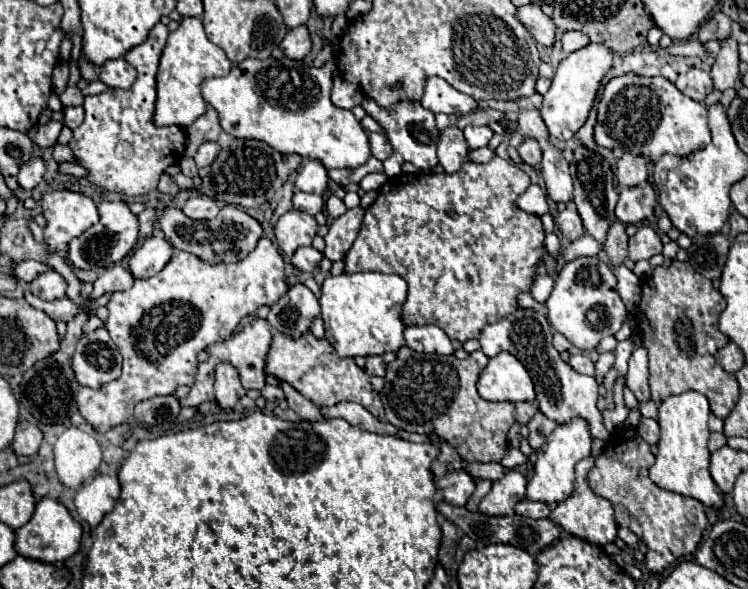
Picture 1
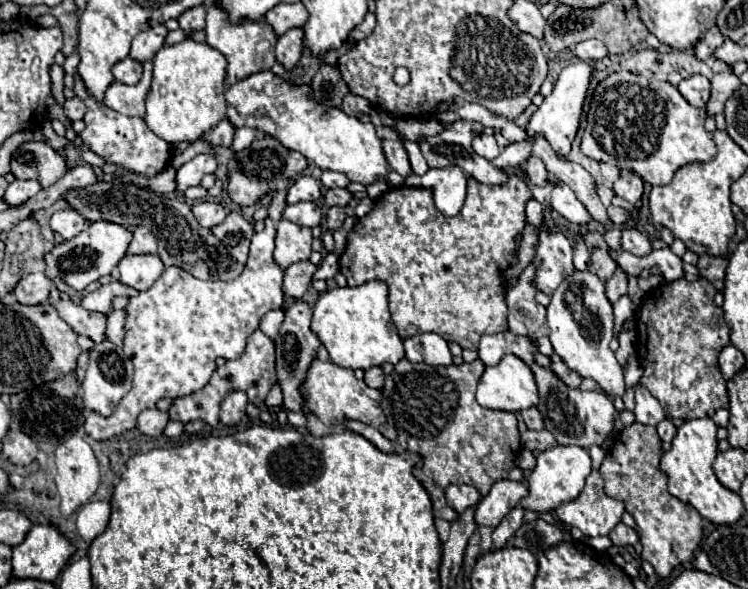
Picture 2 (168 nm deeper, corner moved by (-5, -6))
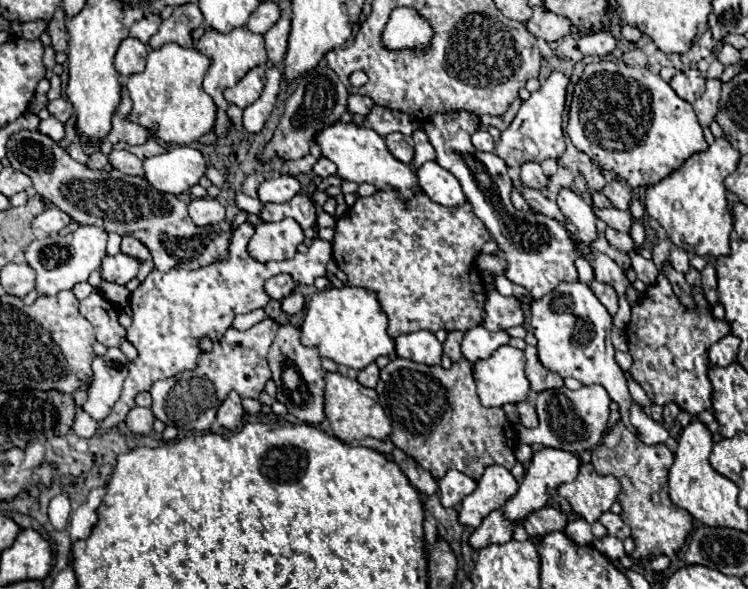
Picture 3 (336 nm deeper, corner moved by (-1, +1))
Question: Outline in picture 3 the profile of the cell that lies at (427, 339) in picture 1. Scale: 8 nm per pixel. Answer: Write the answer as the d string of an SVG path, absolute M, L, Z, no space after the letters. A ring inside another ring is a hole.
M419 330L413 334L403 334L395 338L395 352L399 358L407 358L423 364L441 364L443 346L429 330Z

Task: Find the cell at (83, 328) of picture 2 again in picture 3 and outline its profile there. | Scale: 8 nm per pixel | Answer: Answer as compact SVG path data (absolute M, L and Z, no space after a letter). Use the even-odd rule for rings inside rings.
M91 292L85 300L81 300L79 312L93 324L95 336L101 344L107 348L119 348L121 340L125 338L125 328L119 324L117 308L109 300L105 300L99 292Z

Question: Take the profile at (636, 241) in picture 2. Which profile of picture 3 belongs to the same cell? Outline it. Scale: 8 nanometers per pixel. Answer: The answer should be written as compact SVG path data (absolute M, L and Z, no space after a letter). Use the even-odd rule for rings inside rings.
M607 228L607 230L603 232L603 236L607 238L607 242L609 242L613 248L617 248L617 250L621 250L621 252L631 252L633 246L635 246L629 234L617 232L617 230L613 230L613 228Z

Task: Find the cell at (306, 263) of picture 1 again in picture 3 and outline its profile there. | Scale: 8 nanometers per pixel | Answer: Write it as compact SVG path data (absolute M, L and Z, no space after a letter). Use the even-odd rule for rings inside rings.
M279 274L265 282L265 292L269 294L271 300L281 300L287 294L291 294L293 290L295 290L295 282L289 274Z

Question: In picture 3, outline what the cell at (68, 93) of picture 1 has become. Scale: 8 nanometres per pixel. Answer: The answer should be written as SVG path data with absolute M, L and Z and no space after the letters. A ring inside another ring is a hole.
M57 98L53 102L47 104L47 110L51 116L55 116L59 122L67 122L71 116L73 116L73 106L65 100L65 98Z

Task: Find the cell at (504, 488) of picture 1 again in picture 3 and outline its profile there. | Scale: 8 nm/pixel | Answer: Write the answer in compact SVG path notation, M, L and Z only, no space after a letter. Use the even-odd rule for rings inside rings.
M489 466L477 482L475 492L465 496L465 500L461 502L459 522L463 526L477 528L489 512L503 508L505 502L515 494L517 482L513 474L503 466Z

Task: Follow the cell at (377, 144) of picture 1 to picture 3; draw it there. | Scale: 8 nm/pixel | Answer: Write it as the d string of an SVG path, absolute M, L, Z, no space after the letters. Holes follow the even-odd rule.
M391 132L389 136L385 136L387 148L389 152L405 162L405 164L413 164L413 138L411 136L403 136L401 132Z

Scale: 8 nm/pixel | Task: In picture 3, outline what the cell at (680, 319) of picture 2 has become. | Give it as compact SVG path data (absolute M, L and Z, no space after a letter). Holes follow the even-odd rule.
M659 274L657 282L651 284L641 300L631 308L631 322L627 328L629 354L633 358L629 372L633 380L645 390L653 404L665 406L675 402L691 416L711 406L713 386L707 378L707 348L731 332L725 320L721 322L711 316L701 290L697 290L695 302L695 310L685 310L673 294L669 280ZM699 344L703 344L705 350L697 350Z

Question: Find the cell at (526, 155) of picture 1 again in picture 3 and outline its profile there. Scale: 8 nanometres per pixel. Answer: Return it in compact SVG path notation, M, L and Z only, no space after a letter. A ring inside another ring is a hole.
M527 162L521 166L521 182L535 190L543 190L549 184L547 176L543 174L543 170L537 162Z

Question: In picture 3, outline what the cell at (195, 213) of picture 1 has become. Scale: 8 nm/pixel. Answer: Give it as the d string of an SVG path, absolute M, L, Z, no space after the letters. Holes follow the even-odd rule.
M195 198L189 204L189 216L197 226L211 226L225 220L225 208L215 198Z

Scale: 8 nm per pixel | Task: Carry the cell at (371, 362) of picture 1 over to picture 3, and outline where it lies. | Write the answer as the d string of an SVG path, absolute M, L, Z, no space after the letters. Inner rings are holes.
M373 362L373 364L365 366L363 370L359 370L357 380L359 380L359 384L363 384L365 388L375 388L375 386L377 386L377 380L379 380L379 368L377 368L377 364Z

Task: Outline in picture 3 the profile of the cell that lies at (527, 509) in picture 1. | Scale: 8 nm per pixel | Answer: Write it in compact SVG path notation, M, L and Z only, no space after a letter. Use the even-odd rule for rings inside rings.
M493 510L483 522L481 526L471 534L469 538L469 544L471 548L475 550L481 550L489 544L505 544L511 540L513 536L513 530L515 530L515 524L505 520L501 510Z

